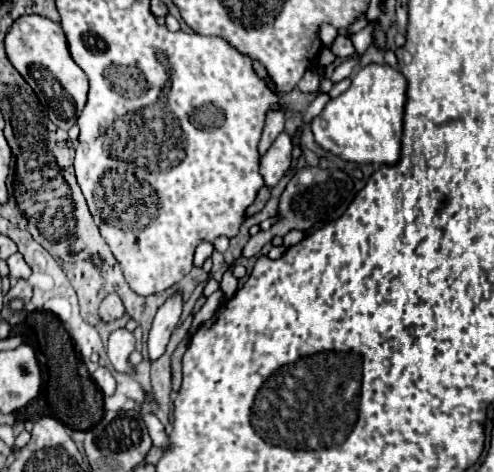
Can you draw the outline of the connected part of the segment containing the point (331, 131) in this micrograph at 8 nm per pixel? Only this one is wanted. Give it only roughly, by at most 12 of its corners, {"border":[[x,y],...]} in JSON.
{"border":[[371,64],[313,118],[315,142],[347,162],[401,152],[403,74]]}

